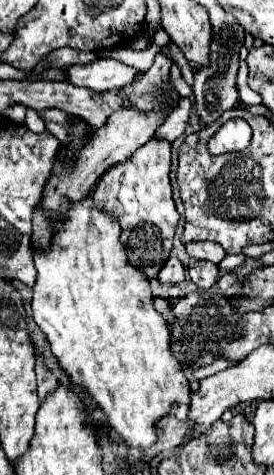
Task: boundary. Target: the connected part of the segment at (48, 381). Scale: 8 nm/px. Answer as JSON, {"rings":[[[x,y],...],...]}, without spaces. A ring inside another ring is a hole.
{"rings":[[[38,359],[38,363],[36,363],[36,377],[38,377],[38,397],[44,399],[44,397],[50,393],[50,389],[52,389],[52,391],[56,389],[58,381],[56,381],[56,377],[42,365],[40,359]]]}

